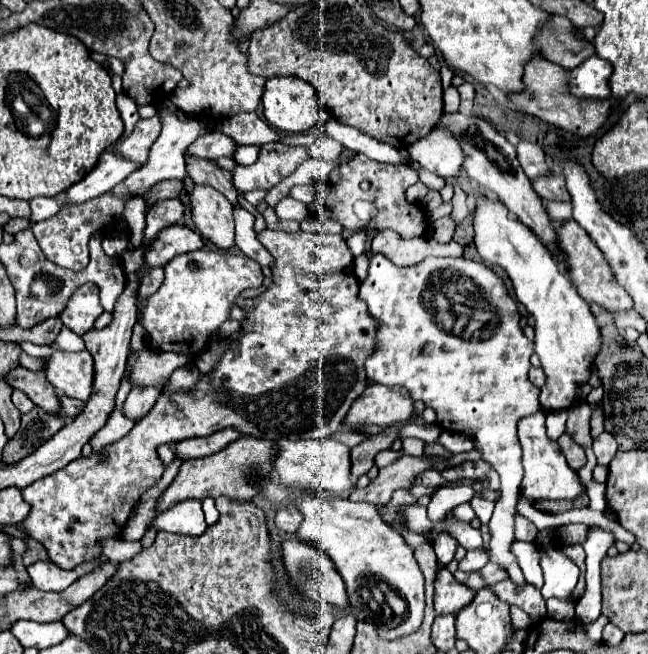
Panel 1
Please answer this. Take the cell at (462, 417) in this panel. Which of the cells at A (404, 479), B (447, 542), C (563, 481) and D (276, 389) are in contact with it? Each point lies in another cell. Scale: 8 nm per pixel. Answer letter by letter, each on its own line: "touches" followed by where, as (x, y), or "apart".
A: apart
B: apart
C: touches (518, 422)
D: touches (376, 334)

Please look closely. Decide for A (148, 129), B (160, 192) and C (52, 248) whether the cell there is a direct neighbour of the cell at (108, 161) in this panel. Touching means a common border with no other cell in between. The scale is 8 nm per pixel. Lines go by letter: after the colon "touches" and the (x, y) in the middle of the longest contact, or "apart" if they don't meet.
A: touches (130, 159)
B: apart
C: touches (85, 202)

